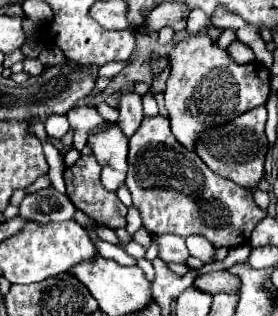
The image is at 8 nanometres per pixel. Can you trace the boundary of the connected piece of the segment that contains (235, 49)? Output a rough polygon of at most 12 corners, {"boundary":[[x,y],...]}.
{"boundary":[[234,40],[226,50],[238,64],[254,62],[250,46]]}

